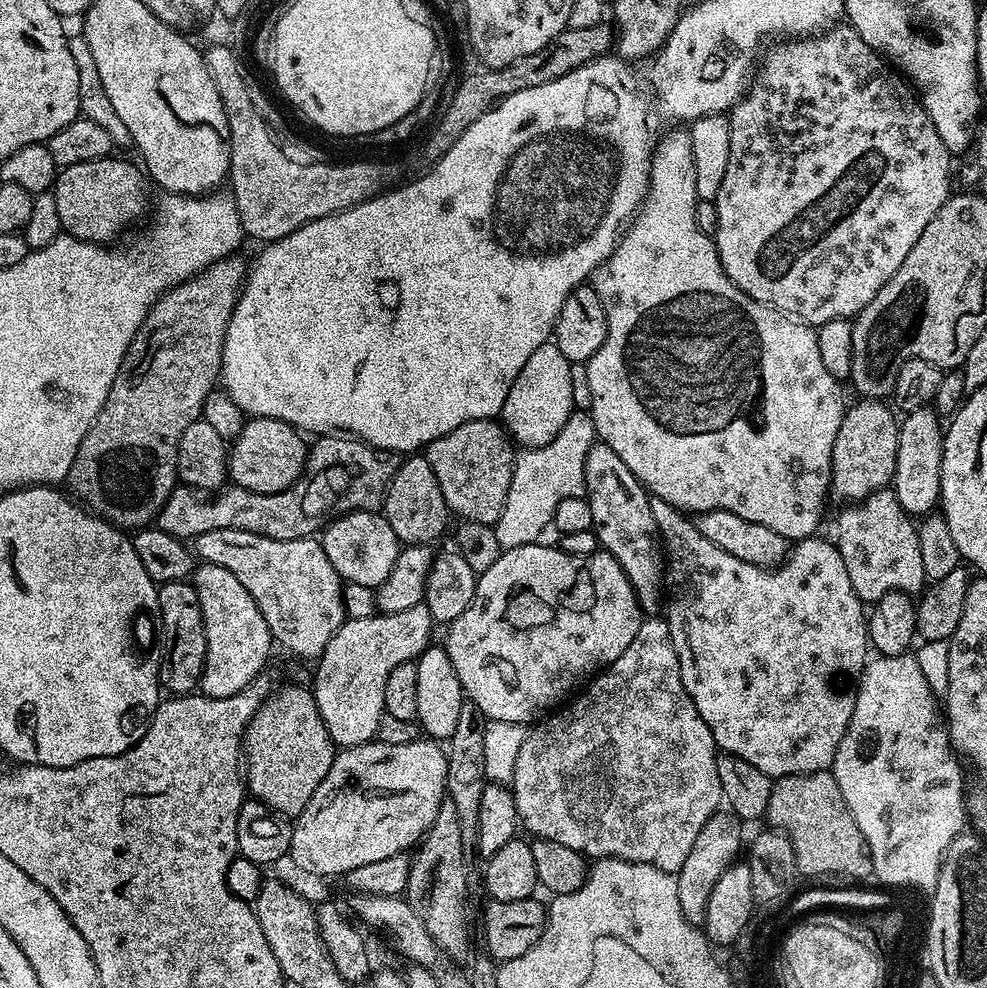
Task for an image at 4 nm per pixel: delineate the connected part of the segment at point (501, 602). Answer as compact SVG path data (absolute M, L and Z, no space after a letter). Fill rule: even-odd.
M537 542L501 551L498 562L494 562L494 566L490 566L490 570L479 573L474 602L470 602L470 606L466 610L466 614L462 614L462 618L447 625L448 637L442 640L442 646L446 650L450 662L454 662L454 674L458 674L458 682L462 686L465 697L471 704L478 706L478 710L482 710L482 714L488 720L514 722L528 726L539 721L549 710L563 705L566 698L571 697L581 685L591 681L597 673L613 664L622 654L622 650L626 650L626 646L630 646L630 642L634 642L634 634L638 634L641 619L642 613L634 590L622 570L622 566L618 566L618 562L610 553L597 550L591 556L571 556L560 551L559 547L547 548L544 542Z

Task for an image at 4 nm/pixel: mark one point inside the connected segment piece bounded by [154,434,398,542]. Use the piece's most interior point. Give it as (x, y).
(342, 474)

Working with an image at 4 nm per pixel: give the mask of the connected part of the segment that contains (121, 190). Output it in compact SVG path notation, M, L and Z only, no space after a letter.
M111 155L102 157L100 160L90 162L78 162L78 166L61 168L56 174L56 183L52 185L50 191L54 198L54 203L58 206L58 222L61 229L67 235L85 240L91 244L111 245L115 236L120 236L124 228L128 228L144 212L144 207L148 204L148 188L146 176L139 167L136 168L128 160L112 160Z

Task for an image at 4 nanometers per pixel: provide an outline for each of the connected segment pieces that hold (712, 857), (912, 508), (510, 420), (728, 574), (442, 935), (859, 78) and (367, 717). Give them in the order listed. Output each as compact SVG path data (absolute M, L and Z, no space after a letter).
M724 810L717 812L715 816L710 818L710 822L706 822L706 826L702 826L702 834L698 834L698 842L694 842L694 847L690 849L686 862L682 862L680 871L675 873L678 882L678 902L682 906L682 914L686 918L686 922L697 926L703 925L706 918L706 902L710 902L710 893L714 891L714 885L718 883L718 878L722 878L722 874L726 874L730 865L737 863L739 856L736 855L739 852L741 855L740 827L742 824L737 817Z
M928 406L907 413L899 421L898 458L890 487L896 493L902 510L906 510L913 518L929 515L937 507L940 498L945 433L942 424L940 428L940 423L942 423L941 417Z
M555 342L538 346L538 350L526 358L526 366L522 366L518 378L514 378L514 386L510 386L510 394L506 394L506 402L499 414L508 435L521 449L541 448L554 442L556 435L566 426L574 411L574 389L570 387L572 365L572 361L566 358L566 354L562 354L562 350L558 350Z
M649 495L648 501L654 514L654 526L658 526L666 553L666 619L670 626L672 645L678 654L682 686L686 686L686 694L690 694L694 706L698 706L702 722L710 726L710 734L714 734L717 749L750 762L750 766L758 766L762 774L773 778L831 769L834 754L838 754L838 742L842 742L854 714L857 683L870 659L866 604L858 598L858 594L854 594L850 586L850 574L846 574L846 562L842 562L842 554L835 543L831 539L820 540L819 535L809 536L806 540L795 541L784 563L775 570L759 568L750 562L742 562L742 558L734 558L734 554L726 554L722 546L714 546L714 542L702 538L695 523L681 509L654 495Z
M450 802L441 804L434 822L424 833L414 855L408 875L406 898L414 906L414 914L426 922L426 931L453 962L469 959L472 944L468 941L468 873L469 857L462 850L462 830L458 826L458 810Z
M840 22L817 35L788 38L777 44L780 45L768 57L763 57L750 87L730 109L730 163L722 178L722 190L718 190L714 201L718 210L714 239L722 266L738 290L809 326L819 326L831 320L854 318L872 301L874 294L878 294L878 290L894 278L898 266L902 266L922 230L930 226L930 218L942 210L953 191L954 156L942 138L938 138L934 122L930 122L920 97L910 87L909 81L879 52L866 46L851 24Z
M425 604L410 606L410 610L398 610L375 614L357 620L345 619L339 630L326 642L326 650L318 657L314 675L310 680L310 691L318 706L318 714L322 714L322 722L330 734L337 749L353 748L359 744L370 744L377 739L380 731L380 720L385 716L384 691L386 678L394 666L407 660L416 660L424 649L429 647L434 629L434 621Z

